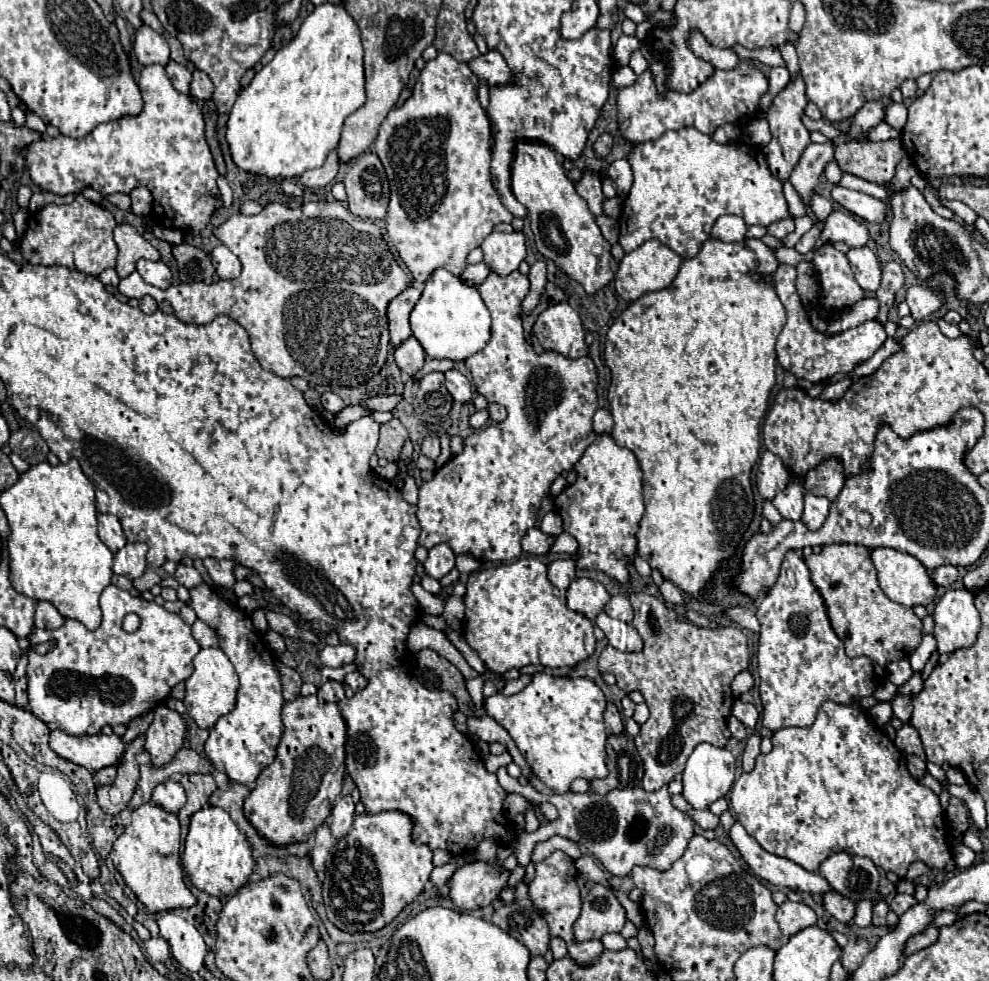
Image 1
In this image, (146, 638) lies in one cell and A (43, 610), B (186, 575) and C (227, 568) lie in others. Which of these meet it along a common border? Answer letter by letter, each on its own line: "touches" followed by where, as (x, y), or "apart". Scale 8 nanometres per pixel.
A: touches (51, 629)
B: apart
C: apart

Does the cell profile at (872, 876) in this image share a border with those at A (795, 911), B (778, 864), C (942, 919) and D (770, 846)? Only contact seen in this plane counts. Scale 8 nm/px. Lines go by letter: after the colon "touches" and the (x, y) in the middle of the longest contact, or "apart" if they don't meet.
A: apart
B: touches (825, 879)
C: apart
D: touches (852, 854)

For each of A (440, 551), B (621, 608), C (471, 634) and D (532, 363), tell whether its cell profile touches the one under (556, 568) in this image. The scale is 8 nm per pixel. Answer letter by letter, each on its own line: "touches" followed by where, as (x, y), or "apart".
A: apart
B: apart
C: touches (551, 581)
D: apart

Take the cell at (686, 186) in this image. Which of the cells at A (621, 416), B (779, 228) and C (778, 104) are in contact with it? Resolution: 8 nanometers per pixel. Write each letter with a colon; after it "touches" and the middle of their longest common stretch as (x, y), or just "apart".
A: touches (698, 251)
B: touches (778, 219)
C: touches (769, 168)

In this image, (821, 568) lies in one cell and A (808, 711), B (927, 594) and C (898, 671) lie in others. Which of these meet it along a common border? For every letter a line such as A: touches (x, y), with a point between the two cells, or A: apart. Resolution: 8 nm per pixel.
A: touches (831, 624)
B: touches (881, 588)
C: touches (896, 659)

